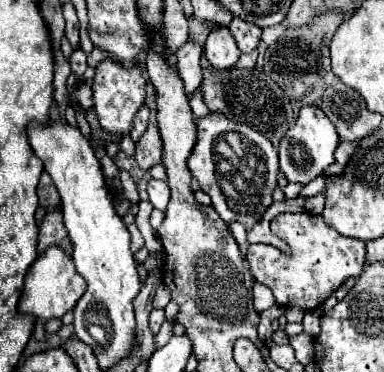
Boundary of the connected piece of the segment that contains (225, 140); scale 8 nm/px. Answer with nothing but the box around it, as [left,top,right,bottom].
[187,113,277,229]

